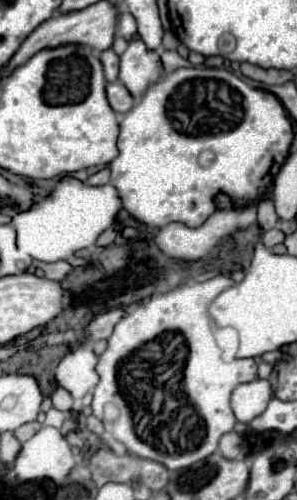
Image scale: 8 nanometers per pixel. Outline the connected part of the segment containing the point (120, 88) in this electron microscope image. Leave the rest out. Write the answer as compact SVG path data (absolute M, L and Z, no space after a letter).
M118 81L106 85L106 95L108 95L108 101L116 113L128 113L130 107L136 103L134 97L128 93L128 89Z

